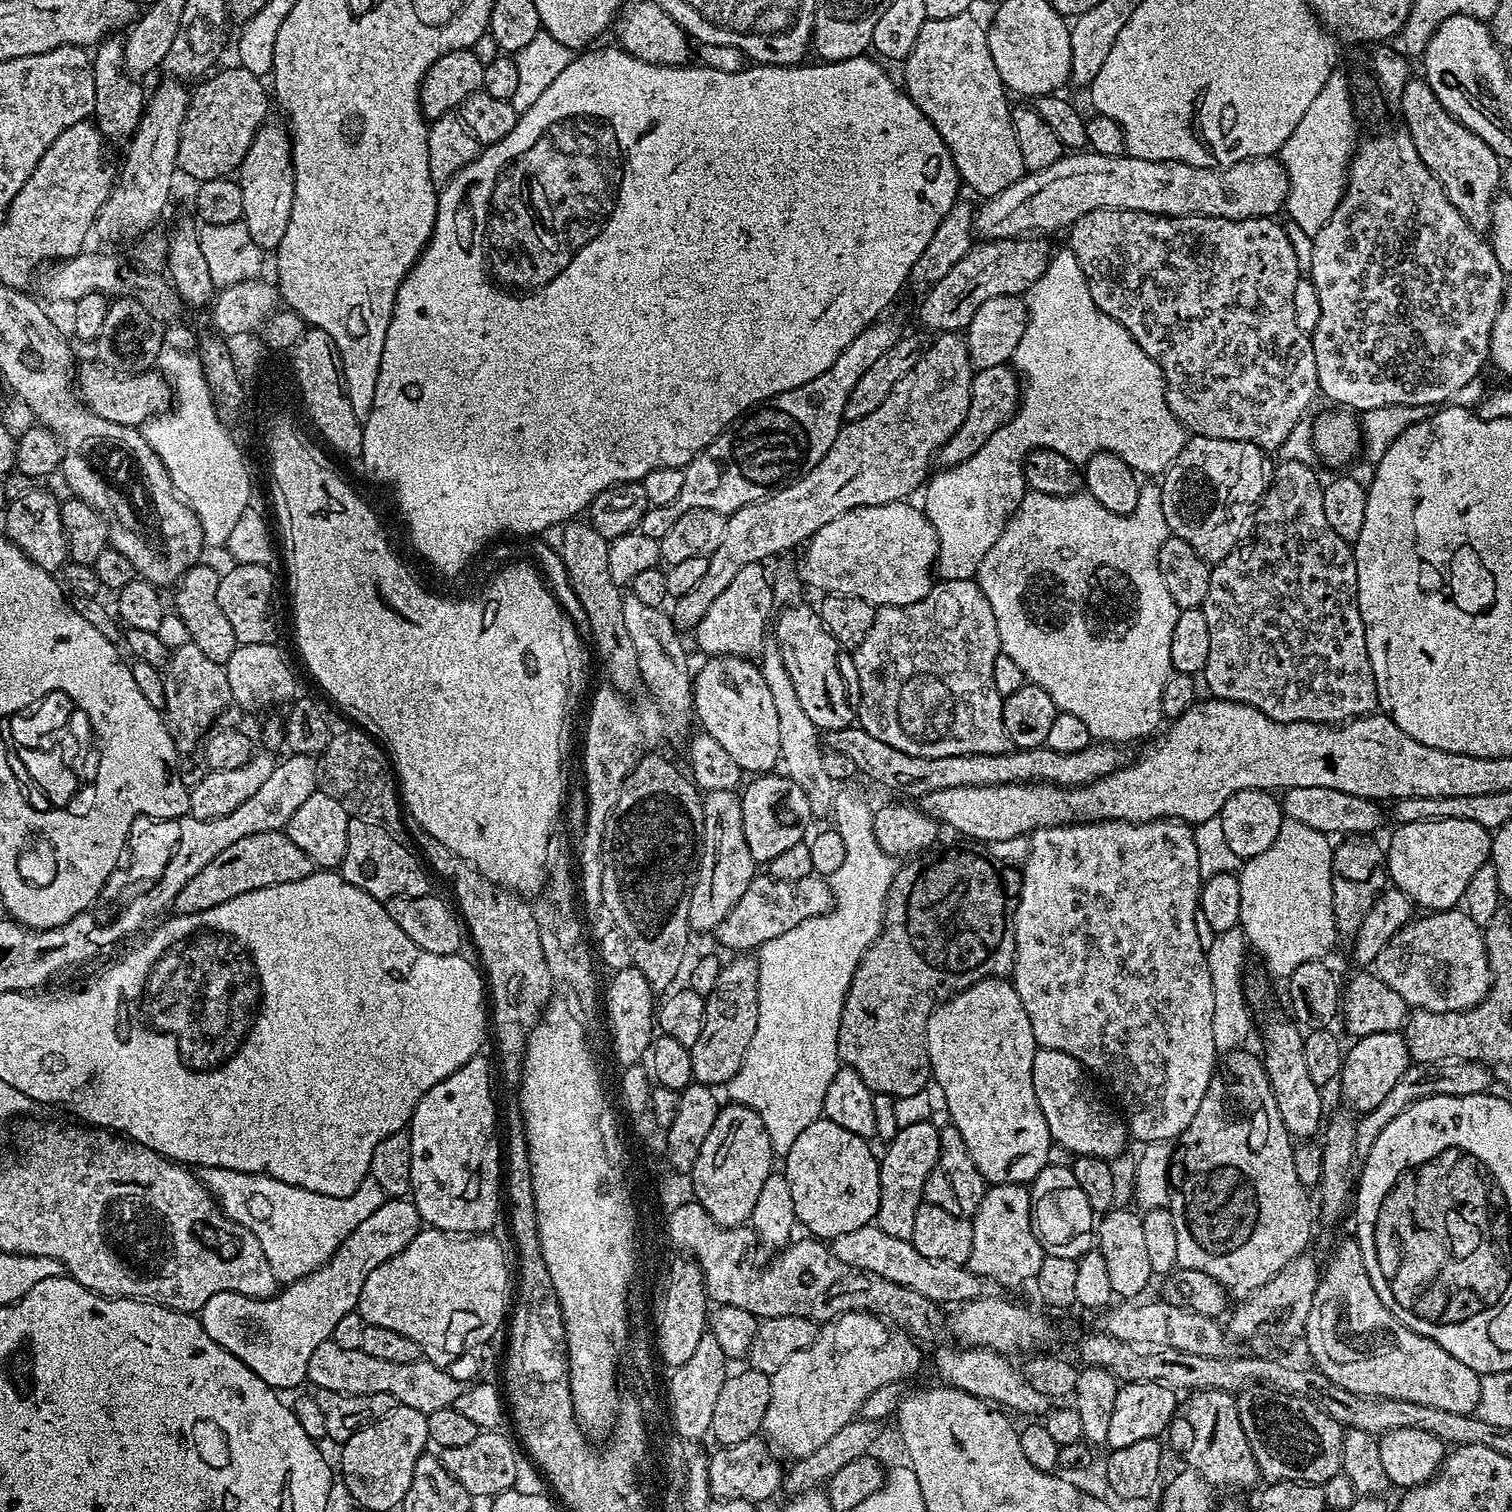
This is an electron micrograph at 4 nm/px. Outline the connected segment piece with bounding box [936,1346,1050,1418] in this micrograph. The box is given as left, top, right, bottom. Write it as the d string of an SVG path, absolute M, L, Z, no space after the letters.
M955 1346L956 1348L940 1348L936 1352L936 1368L949 1385L961 1388L980 1400L987 1400L993 1405L1021 1412L1024 1418L1040 1418L1049 1411L1049 1397L1038 1394L1034 1386L1024 1376L1019 1367L1011 1364L1009 1357L993 1348L973 1348L971 1346Z

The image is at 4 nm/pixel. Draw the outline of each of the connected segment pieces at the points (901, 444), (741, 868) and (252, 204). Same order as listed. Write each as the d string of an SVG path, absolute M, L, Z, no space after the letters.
M941 332L935 339L932 345L928 344L926 350L921 351L920 359L913 369L898 379L889 397L876 410L857 420L849 420L841 427L838 438L834 438L834 446L826 450L826 458L822 458L814 470L810 470L801 480L793 480L787 486L777 488L765 500L755 500L753 504L742 506L728 516L726 538L722 538L718 550L714 550L714 554L708 557L706 575L698 582L698 586L694 586L694 590L690 590L690 594L675 597L671 605L670 615L677 629L695 630L706 610L710 610L714 598L718 598L718 594L730 586L742 566L767 561L767 556L784 552L795 544L803 545L814 533L822 530L826 522L834 522L834 518L850 510L904 502L911 497L908 496L911 492L921 491L922 485L929 479L932 460L934 464L941 446L955 434L958 426L962 426L966 410L970 410L974 375L968 341L961 333Z
M714 790L703 797L704 843L700 850L700 873L690 902L688 927L693 933L715 933L716 927L734 910L734 902L746 894L746 886L758 875L758 862L746 846L746 830L742 826L741 793L736 790Z
M261 124L238 169L244 211L242 223L246 230L250 230L250 238L254 238L254 242L262 250L275 250L280 245L286 234L286 226L290 226L290 210L294 206L292 137L289 129L281 124Z

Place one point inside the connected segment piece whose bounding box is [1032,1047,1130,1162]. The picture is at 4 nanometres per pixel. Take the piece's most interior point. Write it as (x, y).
(1076, 1116)

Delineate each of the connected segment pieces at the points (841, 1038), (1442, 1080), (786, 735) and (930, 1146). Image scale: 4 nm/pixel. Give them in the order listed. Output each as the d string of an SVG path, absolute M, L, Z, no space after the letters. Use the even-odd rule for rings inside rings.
M948 852L925 864L912 863L916 862L897 867L884 903L884 926L854 970L836 1043L837 1057L860 1075L872 1093L893 1098L918 1094L929 1087L928 1023L932 1011L980 980L1011 977L1016 967L1014 892L1004 888L1001 865L980 852Z
M1446 1060L1442 1064L1413 1063L1404 1071L1402 1078L1394 1082L1390 1094L1386 1094L1386 1098L1382 1098L1382 1102L1378 1102L1374 1110L1359 1117L1356 1126L1357 1153L1368 1153L1374 1146L1378 1134L1382 1134L1382 1130L1386 1130L1386 1126L1390 1126L1390 1122L1394 1122L1398 1114L1402 1114L1402 1110L1414 1106L1414 1102L1431 1096L1473 1096L1479 1092L1487 1093L1493 1083L1494 1077L1491 1071L1483 1064L1474 1063L1473 1060Z
M765 643L762 655L759 657L760 673L766 678L766 686L770 690L770 698L774 702L774 710L778 714L778 742L780 743L780 760L783 775L790 777L802 790L806 790L806 798L810 798L813 817L820 818L832 807L834 782L822 767L824 752L816 749L818 744L818 730L810 718L806 718L806 710L802 710L802 702L794 690L794 682L790 682L790 674L782 662L782 654L775 643ZM784 764L784 768L783 768Z
M923 1120L914 1122L914 1126L899 1128L895 1138L887 1141L888 1153L879 1157L880 1201L874 1223L893 1238L911 1240L914 1234L914 1218L918 1206L924 1203L926 1178L934 1170L934 1162L938 1162L940 1128L934 1125L932 1120Z

